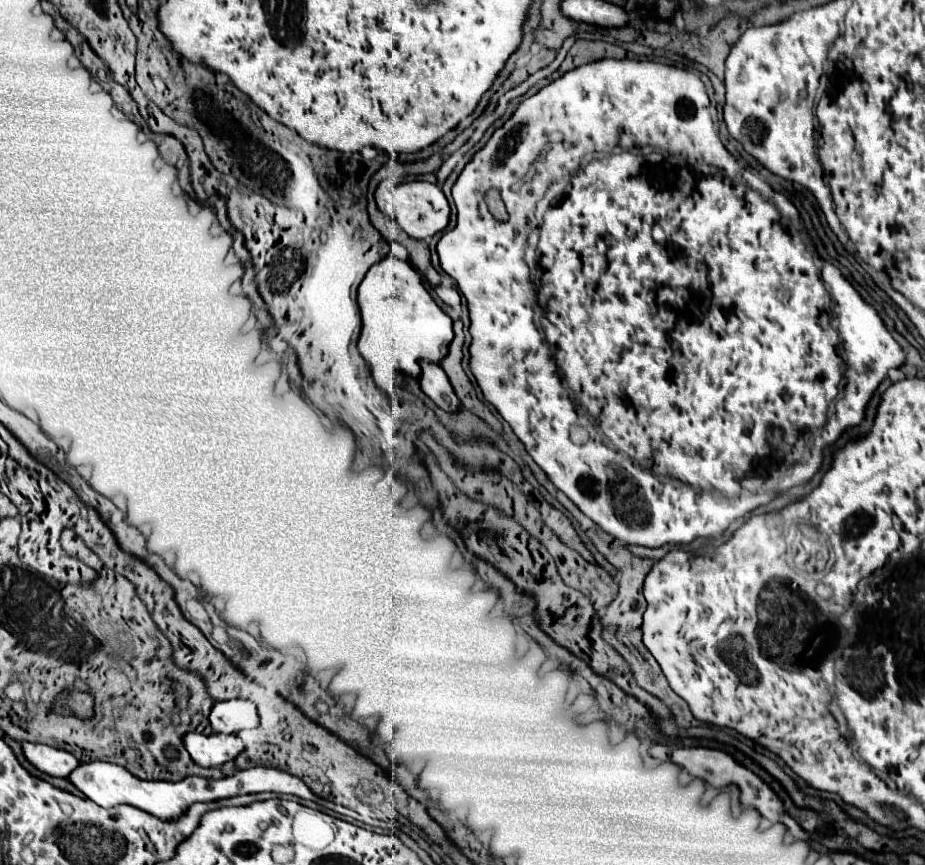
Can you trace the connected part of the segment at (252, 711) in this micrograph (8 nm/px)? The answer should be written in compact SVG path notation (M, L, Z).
M225 700L217 702L211 710L211 726L221 734L235 734L245 728L255 728L259 724L257 706L249 700Z

